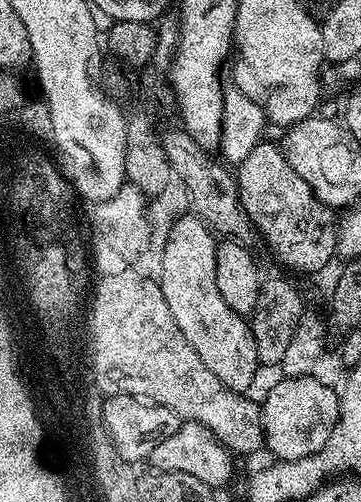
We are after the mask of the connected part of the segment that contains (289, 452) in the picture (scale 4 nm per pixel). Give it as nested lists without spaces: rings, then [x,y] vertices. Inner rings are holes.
[[[312,374],[310,376],[301,377],[291,377],[279,378],[279,381],[272,386],[267,392],[267,397],[261,400],[261,411],[263,413],[263,443],[265,445],[266,451],[271,451],[276,461],[282,462],[285,460],[300,460],[306,456],[317,455],[325,445],[327,445],[327,440],[331,436],[331,431],[335,429],[335,425],[339,423],[339,392],[336,389],[331,389],[329,385],[323,380],[318,380],[318,375]]]

